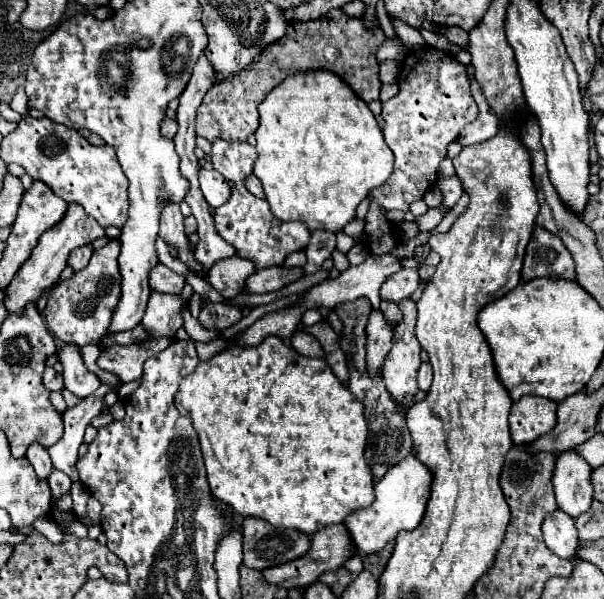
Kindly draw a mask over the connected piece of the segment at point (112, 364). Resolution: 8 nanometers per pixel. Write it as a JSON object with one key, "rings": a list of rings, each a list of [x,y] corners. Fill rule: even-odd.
{"rings":[[[147,339],[143,345],[111,345],[109,351],[101,351],[97,367],[109,373],[115,373],[123,383],[139,379],[143,373],[145,359],[163,351],[173,339]]]}

